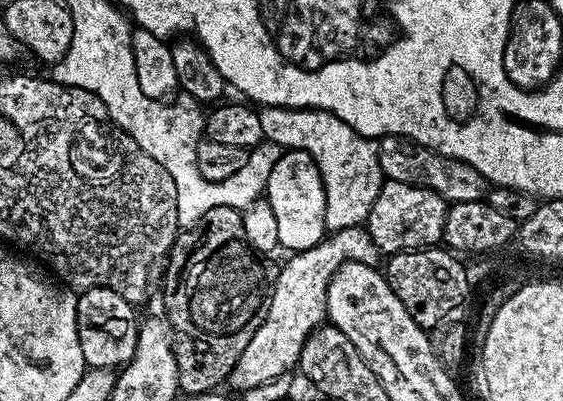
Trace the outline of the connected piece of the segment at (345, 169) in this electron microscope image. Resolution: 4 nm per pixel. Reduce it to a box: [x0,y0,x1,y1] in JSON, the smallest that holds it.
[257,106,384,232]

